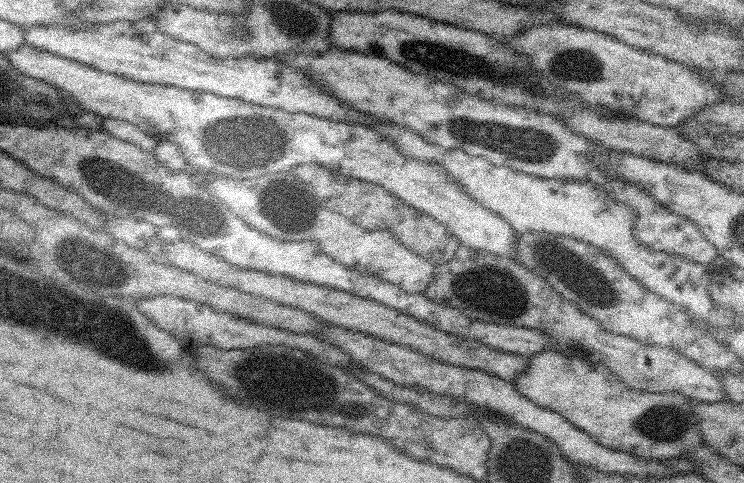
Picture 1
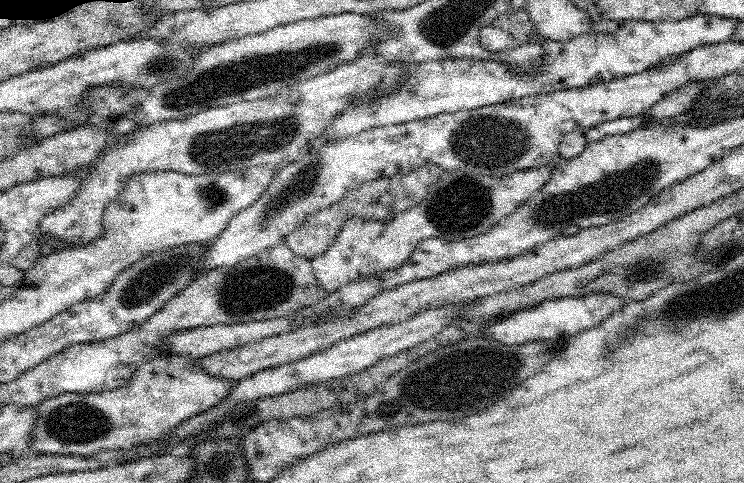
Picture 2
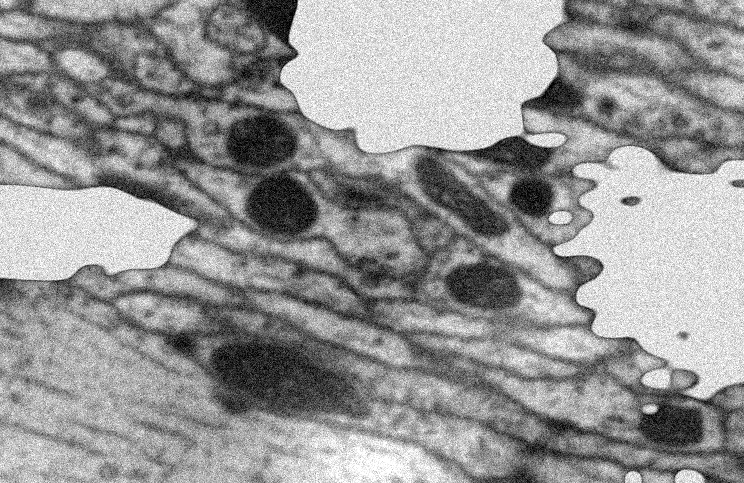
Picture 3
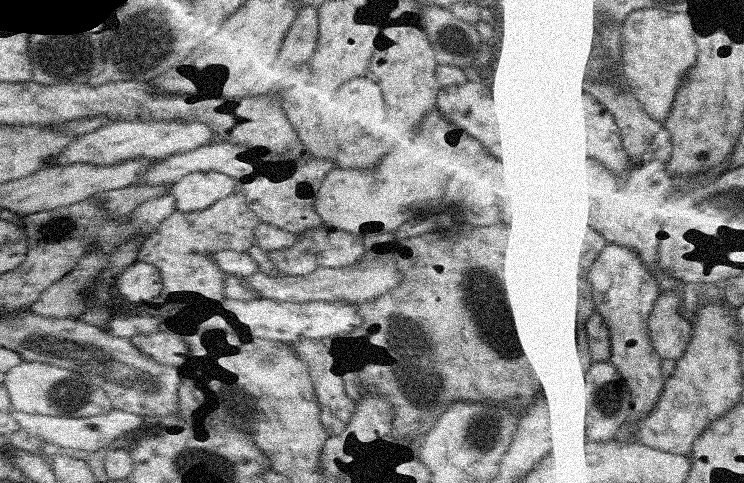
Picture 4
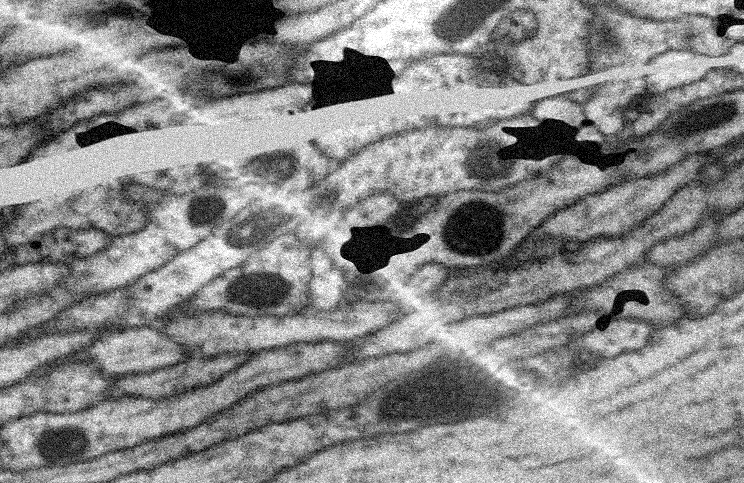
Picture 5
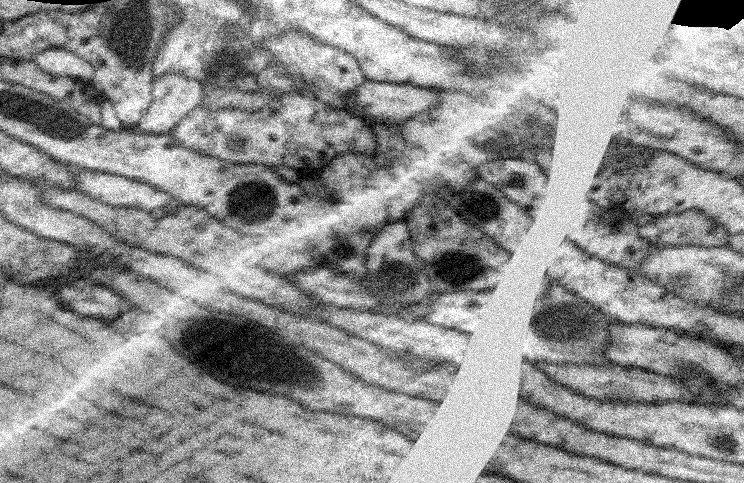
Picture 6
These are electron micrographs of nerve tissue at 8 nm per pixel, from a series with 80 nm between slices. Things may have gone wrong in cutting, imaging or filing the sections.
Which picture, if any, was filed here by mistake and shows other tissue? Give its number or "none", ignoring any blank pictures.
4

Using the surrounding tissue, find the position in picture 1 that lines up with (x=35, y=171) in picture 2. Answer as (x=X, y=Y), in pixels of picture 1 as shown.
(x=708, y=171)

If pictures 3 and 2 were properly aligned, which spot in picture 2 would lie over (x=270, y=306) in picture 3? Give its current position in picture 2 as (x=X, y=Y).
(x=473, y=306)

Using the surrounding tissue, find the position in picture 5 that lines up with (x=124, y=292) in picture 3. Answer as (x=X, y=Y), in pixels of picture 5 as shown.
(x=631, y=320)

